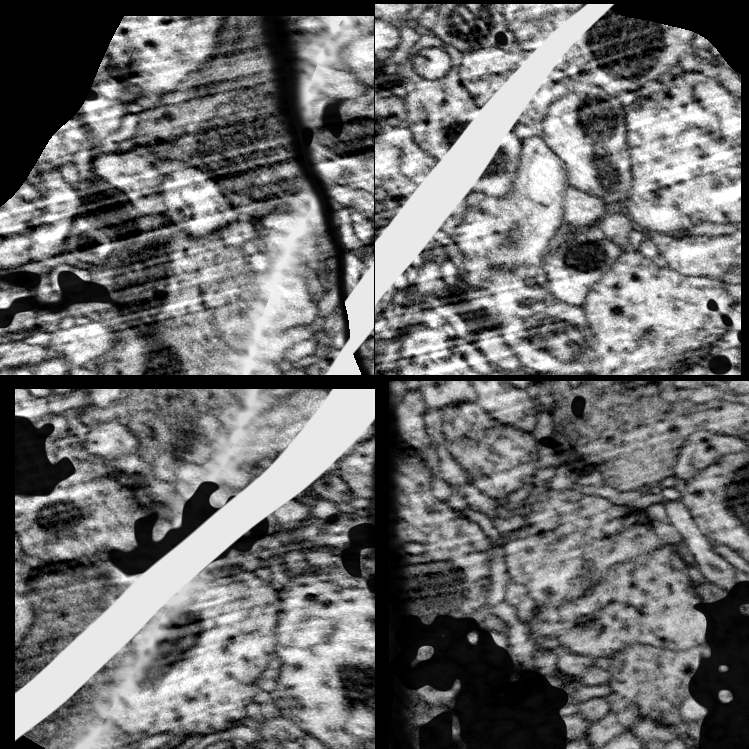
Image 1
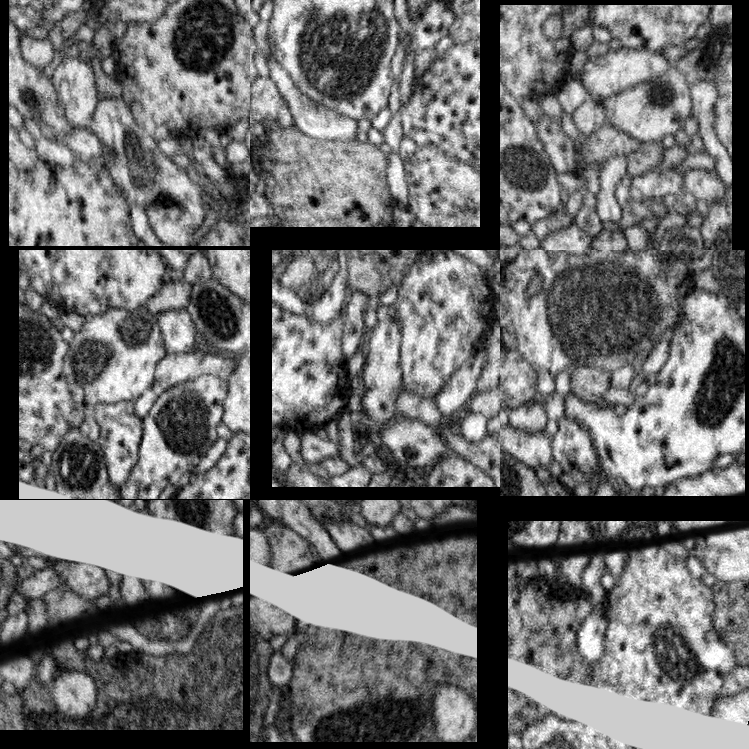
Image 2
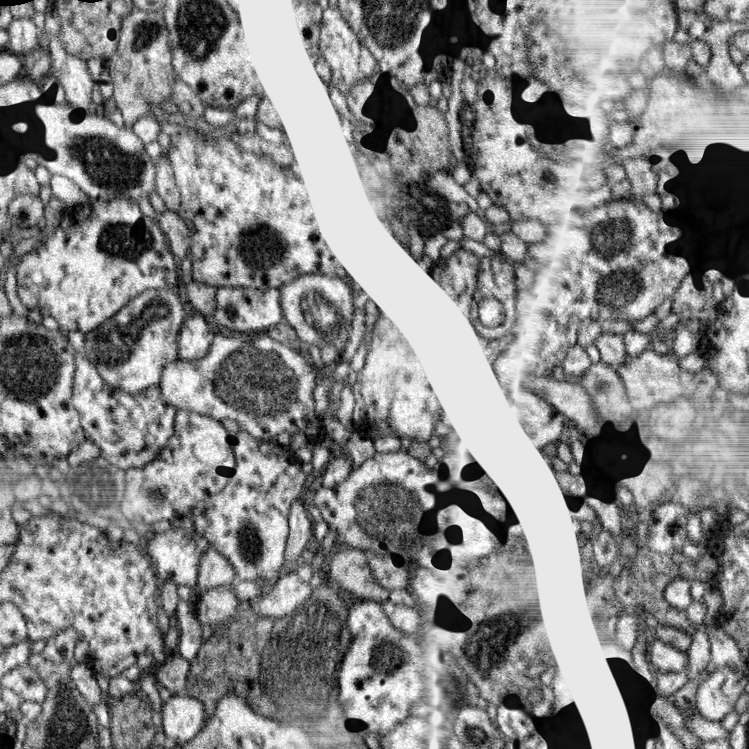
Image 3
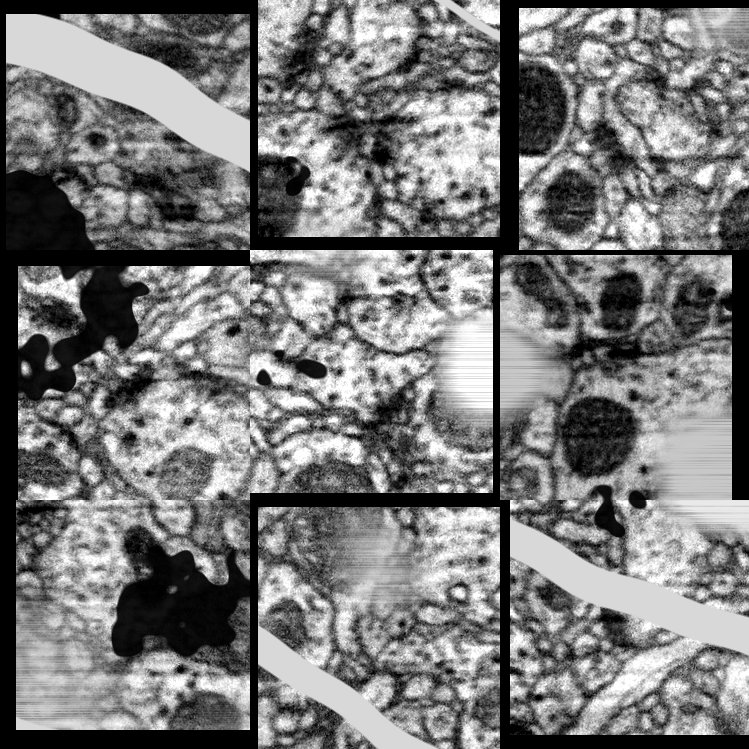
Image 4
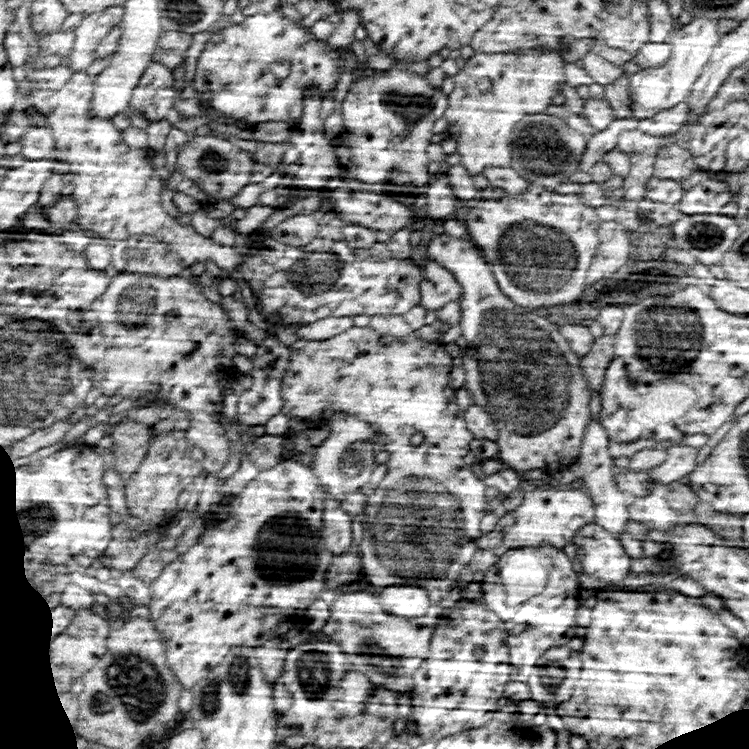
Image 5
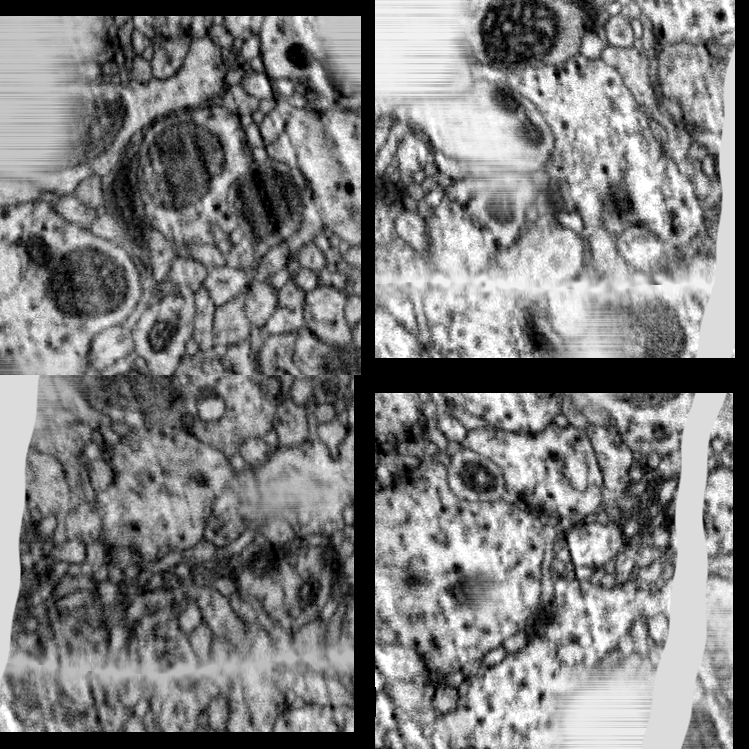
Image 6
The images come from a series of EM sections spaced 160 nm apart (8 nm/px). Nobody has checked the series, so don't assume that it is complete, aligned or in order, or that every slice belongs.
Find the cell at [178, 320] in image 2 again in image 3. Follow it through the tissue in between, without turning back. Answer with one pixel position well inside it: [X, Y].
[196, 336]

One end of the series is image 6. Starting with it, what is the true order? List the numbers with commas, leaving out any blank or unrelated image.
6, 5, 4, 3, 1, 2

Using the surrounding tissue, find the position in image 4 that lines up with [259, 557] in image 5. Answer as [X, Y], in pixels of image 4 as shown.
[627, 441]

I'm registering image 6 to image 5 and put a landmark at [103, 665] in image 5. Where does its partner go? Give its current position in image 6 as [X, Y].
[537, 0]

